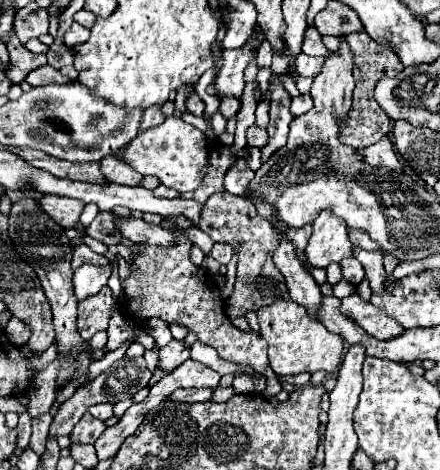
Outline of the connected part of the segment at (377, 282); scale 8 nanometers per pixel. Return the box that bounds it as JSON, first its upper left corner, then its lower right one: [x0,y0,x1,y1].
[352,247,386,293]

